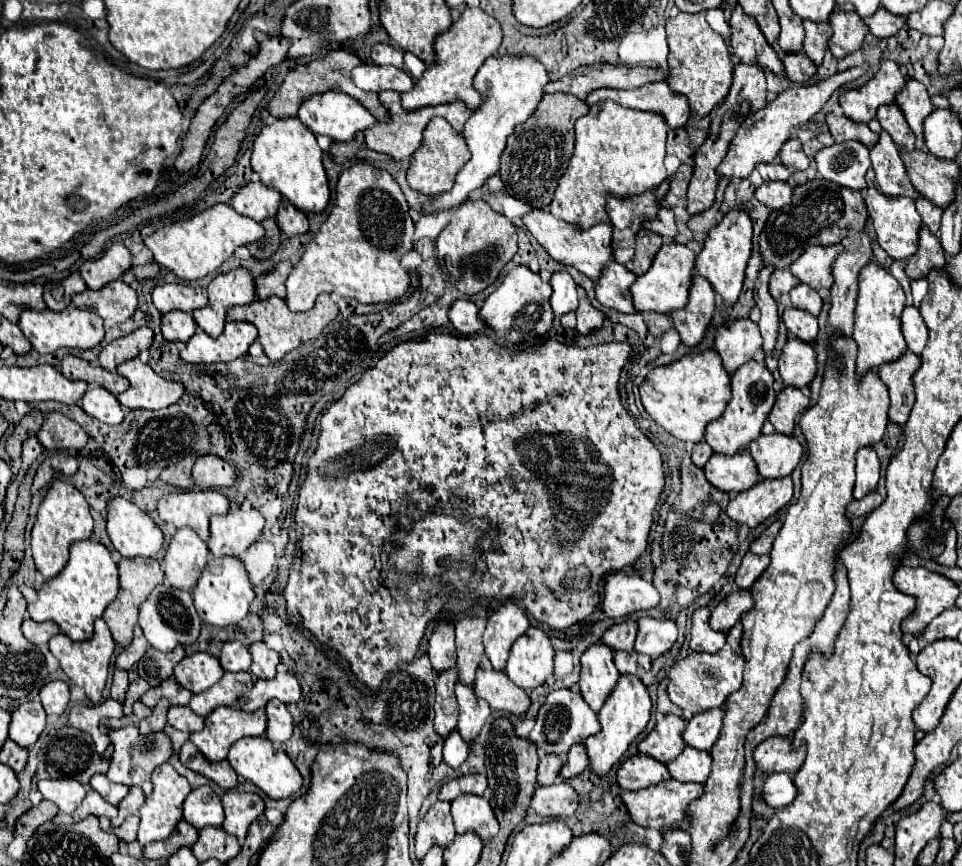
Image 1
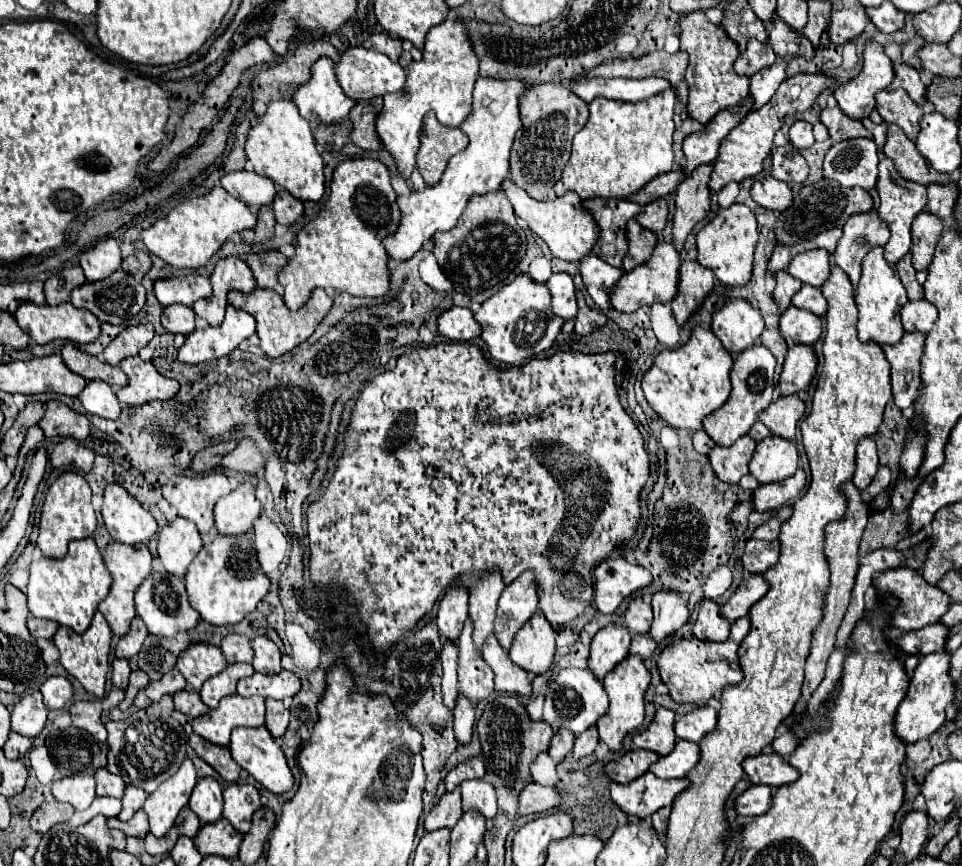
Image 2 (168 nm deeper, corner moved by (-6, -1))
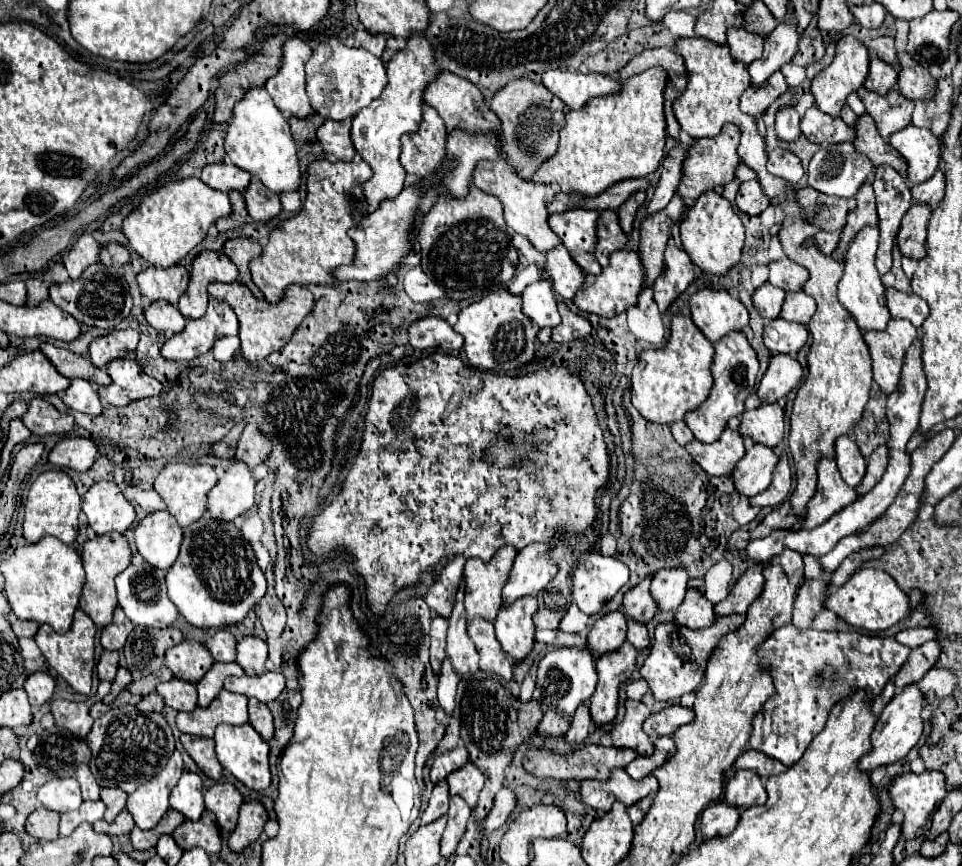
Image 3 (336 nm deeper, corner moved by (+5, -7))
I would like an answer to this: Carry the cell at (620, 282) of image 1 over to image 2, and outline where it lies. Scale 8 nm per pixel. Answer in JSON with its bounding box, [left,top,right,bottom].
[580,255,624,309]

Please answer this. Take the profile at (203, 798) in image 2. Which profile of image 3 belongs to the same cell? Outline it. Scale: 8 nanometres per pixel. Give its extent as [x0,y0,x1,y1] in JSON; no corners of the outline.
[169,773,205,821]

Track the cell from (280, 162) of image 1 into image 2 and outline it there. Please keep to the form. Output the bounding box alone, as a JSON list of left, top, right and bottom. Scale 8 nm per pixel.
[246,99,326,203]

